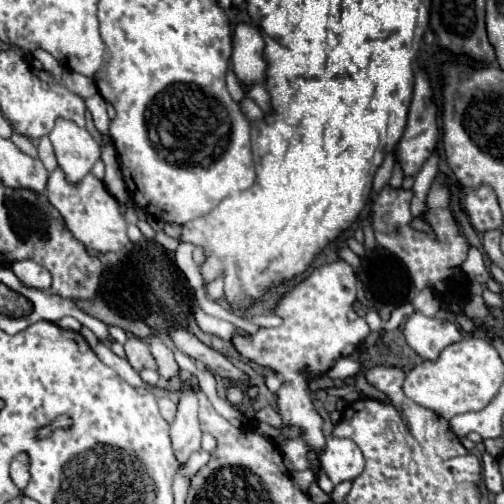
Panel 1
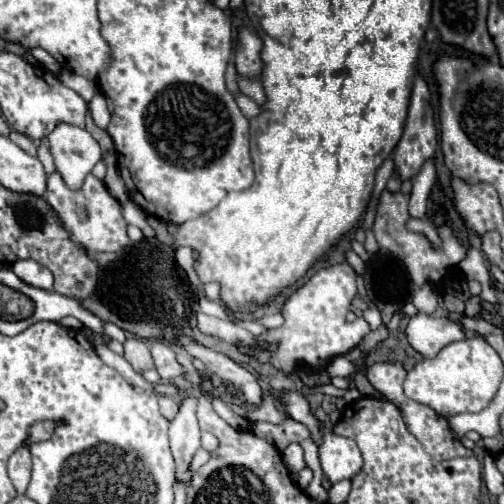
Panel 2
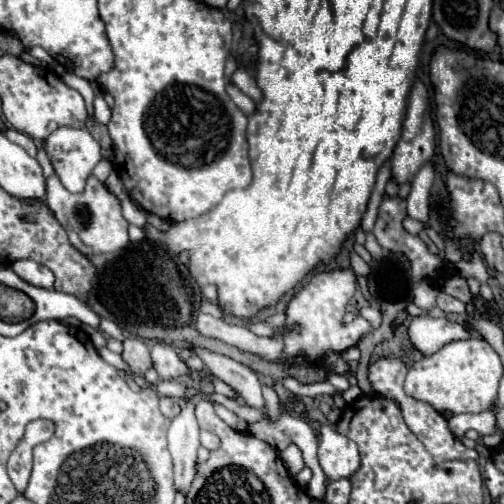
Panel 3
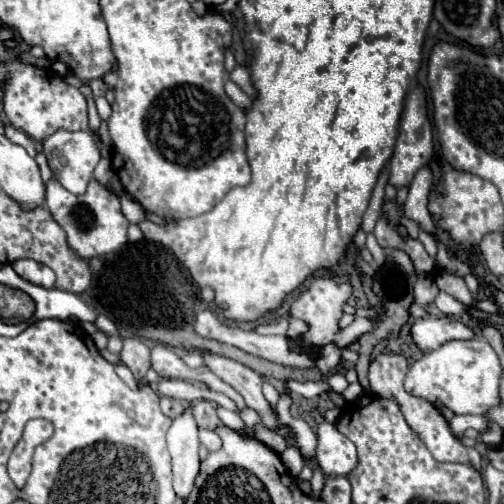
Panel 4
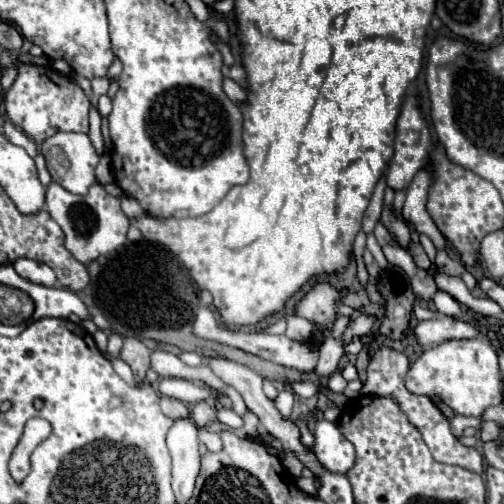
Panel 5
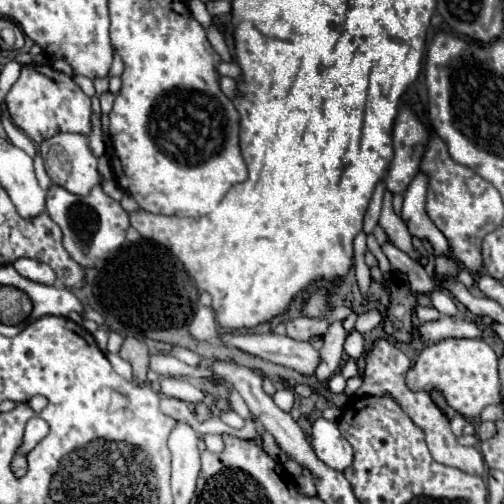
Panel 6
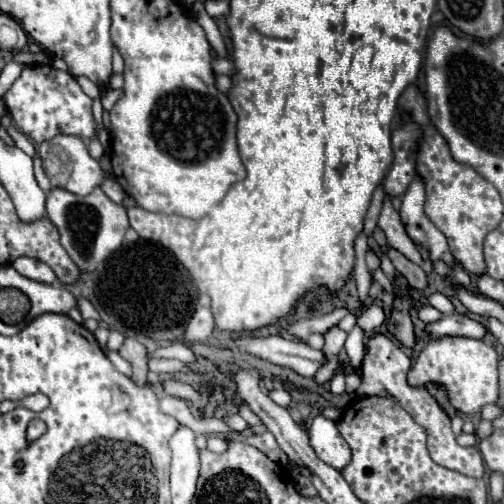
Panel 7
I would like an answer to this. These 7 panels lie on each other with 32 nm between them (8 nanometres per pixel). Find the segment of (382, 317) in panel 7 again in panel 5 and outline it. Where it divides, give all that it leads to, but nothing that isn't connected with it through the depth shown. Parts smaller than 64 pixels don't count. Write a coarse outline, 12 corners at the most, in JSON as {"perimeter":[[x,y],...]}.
{"perimeter":[[362,314],[346,328],[344,342],[372,332],[378,318]]}

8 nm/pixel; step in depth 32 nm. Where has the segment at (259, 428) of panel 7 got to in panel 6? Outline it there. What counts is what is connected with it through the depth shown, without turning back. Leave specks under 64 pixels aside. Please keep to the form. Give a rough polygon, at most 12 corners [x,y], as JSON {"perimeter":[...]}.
{"perimeter":[[232,388],[232,408],[244,418],[254,418],[242,396]]}

